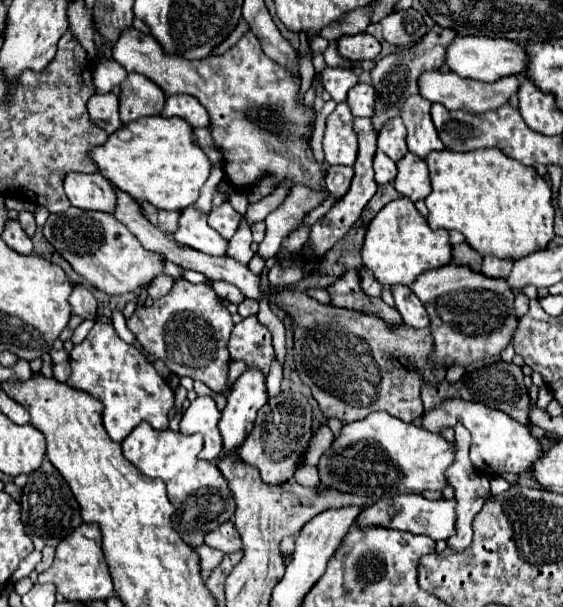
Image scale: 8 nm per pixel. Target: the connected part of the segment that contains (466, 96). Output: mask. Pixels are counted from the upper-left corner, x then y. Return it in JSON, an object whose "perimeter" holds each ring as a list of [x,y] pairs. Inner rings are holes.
{"perimeter":[[[423,73],[419,79],[419,93],[429,99],[431,103],[443,103],[447,109],[465,109],[465,111],[473,111],[473,113],[485,113],[485,111],[493,111],[499,109],[501,105],[509,103],[509,97],[515,95],[519,91],[519,79],[517,77],[501,77],[493,83],[485,83],[485,81],[473,81],[473,79],[461,79],[459,75],[449,73]]]}

